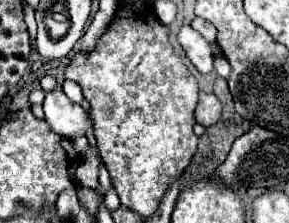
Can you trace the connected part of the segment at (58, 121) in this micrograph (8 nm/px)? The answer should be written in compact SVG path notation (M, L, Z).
M64 91L46 93L44 117L56 133L60 133L68 139L74 139L76 133L86 133L86 129L88 129L86 111L80 105L72 103L64 95Z

